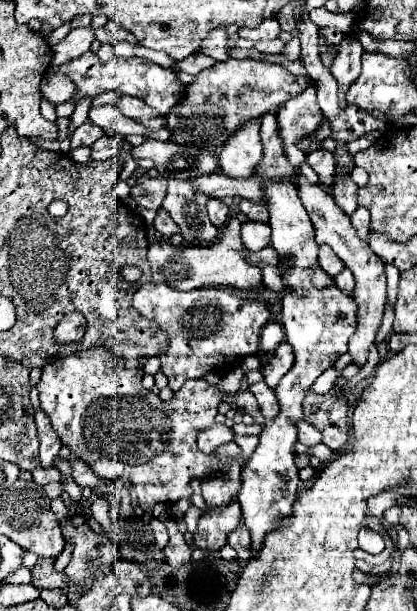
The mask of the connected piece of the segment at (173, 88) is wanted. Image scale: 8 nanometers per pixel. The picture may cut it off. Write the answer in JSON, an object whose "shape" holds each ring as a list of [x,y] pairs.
{"shape":[[[85,52],[83,56],[71,60],[71,62],[65,62],[57,68],[51,68],[49,72],[61,72],[61,74],[67,74],[75,84],[77,84],[77,94],[73,98],[73,102],[79,102],[83,96],[91,96],[95,98],[97,94],[105,92],[105,90],[121,90],[129,96],[135,96],[135,98],[141,98],[145,100],[147,106],[159,110],[161,116],[169,114],[169,110],[183,98],[185,94],[185,84],[179,82],[179,78],[175,76],[173,70],[169,68],[163,68],[155,62],[149,62],[145,58],[113,58],[109,62],[101,62],[97,58],[95,52]]]}

